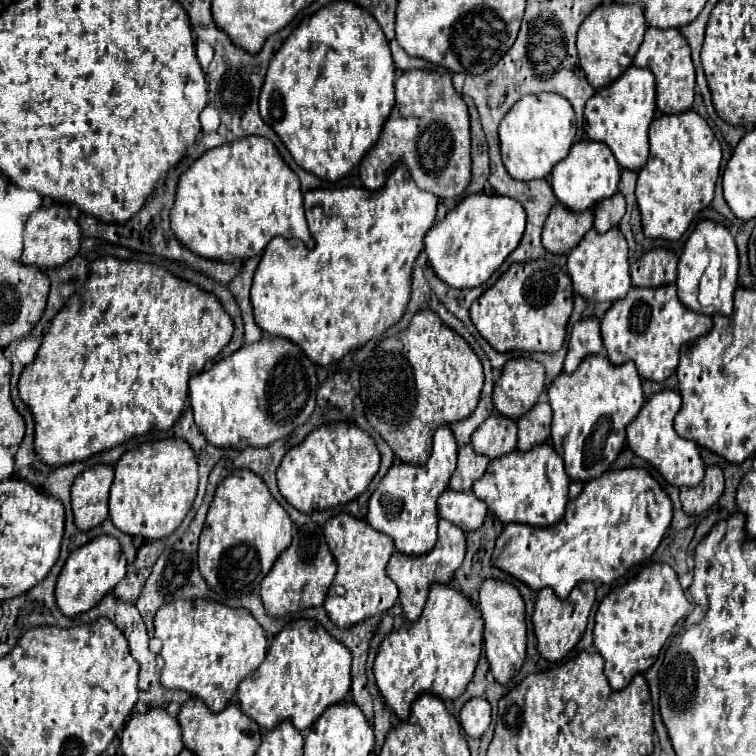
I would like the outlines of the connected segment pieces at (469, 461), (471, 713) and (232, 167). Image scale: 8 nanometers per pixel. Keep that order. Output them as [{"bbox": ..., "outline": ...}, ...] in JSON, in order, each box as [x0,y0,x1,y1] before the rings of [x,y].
[{"bbox":[449,445,489,491],"outline":[[[461,445],[459,447],[457,469],[451,475],[449,487],[453,491],[471,491],[473,481],[477,481],[479,477],[483,477],[487,465],[489,465],[489,457],[475,453],[471,449],[471,445]]]},{"bbox":[459,699,491,737],"outline":[[[471,699],[459,713],[461,729],[467,737],[481,737],[491,723],[491,705],[487,699]]]},{"bbox":[171,137,311,261],"outline":[[[241,137],[241,141],[205,151],[179,177],[171,229],[195,255],[221,261],[259,255],[277,235],[311,241],[299,177],[285,165],[267,137]]]}]

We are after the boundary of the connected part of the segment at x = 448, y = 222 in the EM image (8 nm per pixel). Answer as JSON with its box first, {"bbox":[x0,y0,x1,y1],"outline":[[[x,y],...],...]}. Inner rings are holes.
{"bbox":[425,193,525,289],"outline":[[[473,193],[467,195],[447,217],[433,225],[425,235],[425,253],[429,265],[445,281],[457,289],[483,285],[501,263],[513,253],[525,231],[525,211],[519,201],[503,195]]]}

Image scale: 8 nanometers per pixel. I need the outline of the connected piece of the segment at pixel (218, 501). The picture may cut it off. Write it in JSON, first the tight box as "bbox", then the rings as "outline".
{"bbox":[199,469,293,597],"outline":[[[237,469],[225,477],[211,501],[199,537],[199,571],[207,585],[227,597],[259,593],[259,583],[281,551],[291,545],[293,521],[253,471]]]}

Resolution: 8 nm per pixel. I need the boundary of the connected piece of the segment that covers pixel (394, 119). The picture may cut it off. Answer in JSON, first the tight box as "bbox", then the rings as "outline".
{"bbox":[359,69,471,197],"outline":[[[411,69],[403,71],[395,81],[395,107],[385,121],[379,141],[365,153],[359,175],[367,189],[375,191],[387,181],[395,165],[405,163],[417,183],[417,187],[431,191],[437,197],[459,197],[471,181],[471,137],[469,137],[469,113],[461,95],[451,85],[451,73]]]}

